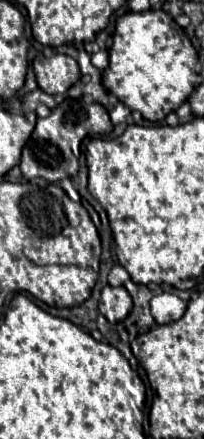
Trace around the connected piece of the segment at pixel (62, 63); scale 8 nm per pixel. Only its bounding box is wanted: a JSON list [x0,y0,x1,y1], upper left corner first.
[33,55,81,95]

